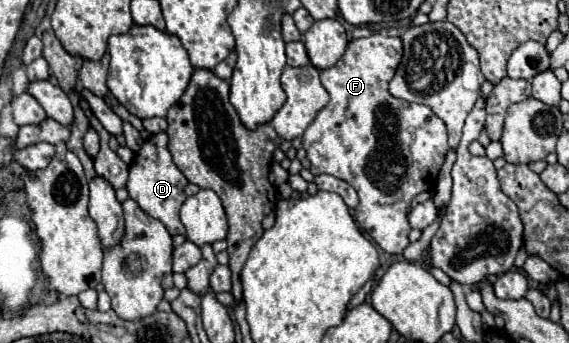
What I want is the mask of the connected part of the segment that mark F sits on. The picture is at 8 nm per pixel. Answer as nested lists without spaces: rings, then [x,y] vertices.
[[[378,31],[366,39],[352,39],[344,57],[334,67],[320,71],[322,85],[330,93],[330,103],[316,115],[314,123],[302,135],[306,155],[312,163],[310,171],[314,175],[334,175],[356,189],[360,199],[354,211],[358,225],[390,255],[402,255],[408,247],[410,201],[418,193],[436,187],[436,177],[448,153],[444,121],[436,117],[428,105],[408,103],[390,95],[388,83],[394,77],[400,59],[400,37],[388,37],[385,32]]]

